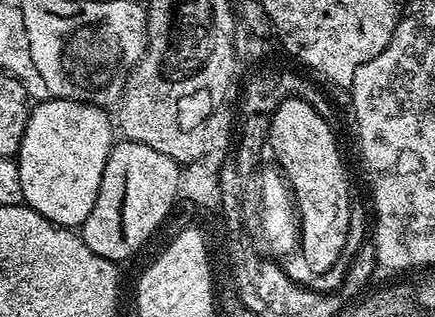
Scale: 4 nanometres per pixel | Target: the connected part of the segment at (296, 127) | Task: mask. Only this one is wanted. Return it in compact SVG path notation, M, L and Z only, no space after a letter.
M285 99L281 105L275 110L273 115L269 116L270 123L270 147L274 150L273 162L280 168L281 174L284 176L285 182L288 184L289 190L292 192L293 202L296 204L297 216L300 220L300 255L307 263L309 270L313 273L320 274L328 270L330 266L340 257L344 249L345 239L349 237L349 213L352 193L350 193L350 183L346 180L346 167L342 164L342 155L338 152L338 143L334 140L334 131L330 128L331 124L324 117L320 117L320 113L316 113L316 109L312 109L312 105L303 99Z

